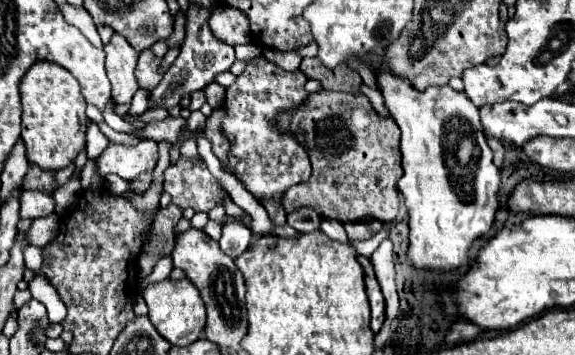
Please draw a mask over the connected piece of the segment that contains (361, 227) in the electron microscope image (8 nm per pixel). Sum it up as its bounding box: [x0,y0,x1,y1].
[344,222,382,242]

